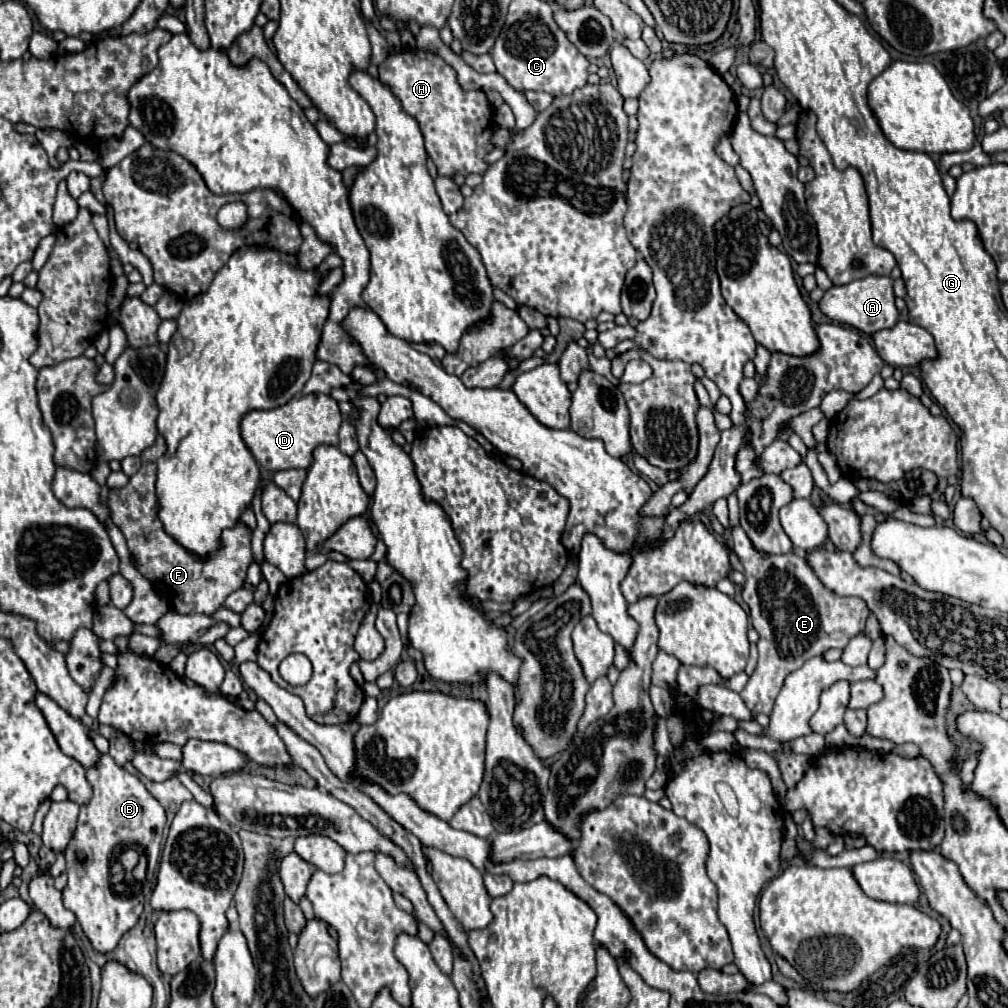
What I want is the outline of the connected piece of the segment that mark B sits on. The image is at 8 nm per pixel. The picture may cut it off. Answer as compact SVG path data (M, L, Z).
M105 753L99 759L99 767L87 771L87 779L93 785L93 797L87 805L81 805L77 831L67 845L67 877L69 883L63 889L63 903L71 909L81 925L83 933L91 941L93 949L101 955L111 953L119 939L135 927L143 913L143 893L139 887L133 897L121 897L111 885L111 857L117 845L139 845L149 859L149 871L155 871L161 855L161 839L165 827L165 809L145 789L139 777L127 773L123 767Z

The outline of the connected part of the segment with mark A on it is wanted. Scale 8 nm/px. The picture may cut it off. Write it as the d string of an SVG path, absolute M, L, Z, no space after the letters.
M867 275L847 285L833 285L829 291L825 291L823 299L819 301L819 309L831 321L855 327L867 335L873 335L879 329L889 329L899 319L899 311L895 307L893 279L887 275Z

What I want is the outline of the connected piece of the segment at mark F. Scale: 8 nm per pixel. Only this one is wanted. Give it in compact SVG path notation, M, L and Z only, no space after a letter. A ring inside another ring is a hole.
M159 435L151 447L141 453L141 469L129 477L129 483L121 489L109 491L109 507L113 523L121 529L127 539L127 547L135 559L135 569L149 579L169 601L173 611L193 615L213 615L223 607L223 601L237 589L243 587L247 569L253 561L251 553L251 529L237 523L233 529L225 529L221 535L223 547L205 559L191 555L179 543L175 543L165 531L157 517L157 495L155 495L155 473L157 459L165 453L165 439Z

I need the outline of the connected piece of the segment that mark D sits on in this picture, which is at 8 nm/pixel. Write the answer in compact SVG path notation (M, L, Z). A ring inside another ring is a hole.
M301 395L271 411L251 411L241 421L241 437L247 449L257 459L263 473L277 473L283 469L307 469L313 463L313 451L319 445L337 445L341 411L337 401L329 395Z

